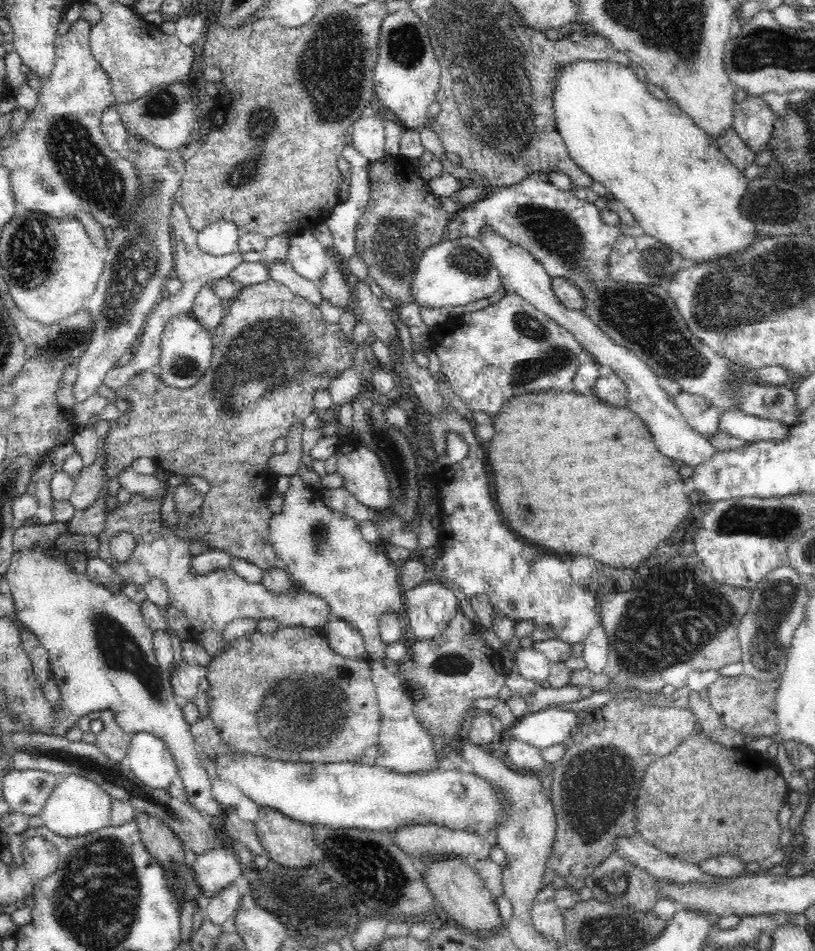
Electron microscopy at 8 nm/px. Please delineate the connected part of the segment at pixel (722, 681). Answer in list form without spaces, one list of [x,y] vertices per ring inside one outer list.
[[[744,672],[737,677],[721,676],[708,689],[708,701],[712,705],[721,722],[727,727],[744,735],[771,736],[774,737],[779,729],[777,721],[777,708],[775,698],[779,679],[776,680],[756,680],[746,676]]]

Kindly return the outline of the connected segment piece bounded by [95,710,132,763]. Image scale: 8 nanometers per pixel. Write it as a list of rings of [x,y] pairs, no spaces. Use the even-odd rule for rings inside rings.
[[[111,710],[100,711],[99,719],[103,722],[103,729],[95,734],[95,745],[113,761],[120,763],[128,754],[132,735],[118,725]]]

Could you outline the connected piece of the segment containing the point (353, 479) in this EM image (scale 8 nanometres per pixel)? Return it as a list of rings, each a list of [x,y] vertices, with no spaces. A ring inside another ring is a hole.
[[[362,443],[338,446],[337,471],[344,480],[344,488],[368,508],[389,510],[392,506],[388,479],[380,457]]]

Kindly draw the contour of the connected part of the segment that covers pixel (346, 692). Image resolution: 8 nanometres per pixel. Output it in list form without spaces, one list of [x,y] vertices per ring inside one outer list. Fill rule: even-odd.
[[[280,626],[280,630],[274,632],[274,634],[249,633],[247,636],[233,638],[224,651],[211,658],[206,668],[206,676],[209,681],[209,689],[206,691],[208,718],[212,719],[212,722],[216,725],[216,730],[220,733],[221,739],[231,748],[235,748],[236,752],[263,754],[265,757],[292,762],[331,764],[344,761],[345,763],[356,763],[369,746],[377,744],[381,730],[381,716],[375,684],[371,679],[371,661],[363,658],[354,660],[336,654],[329,645],[328,639],[316,636],[317,631],[300,626]]]

